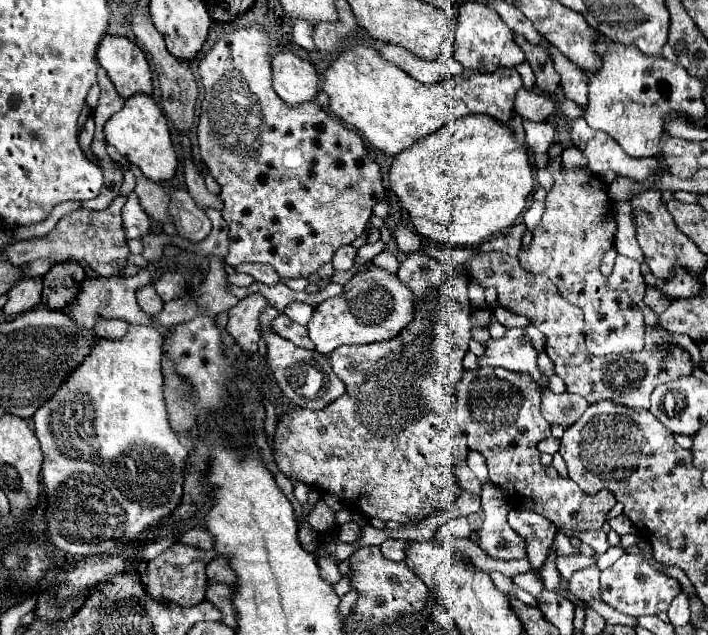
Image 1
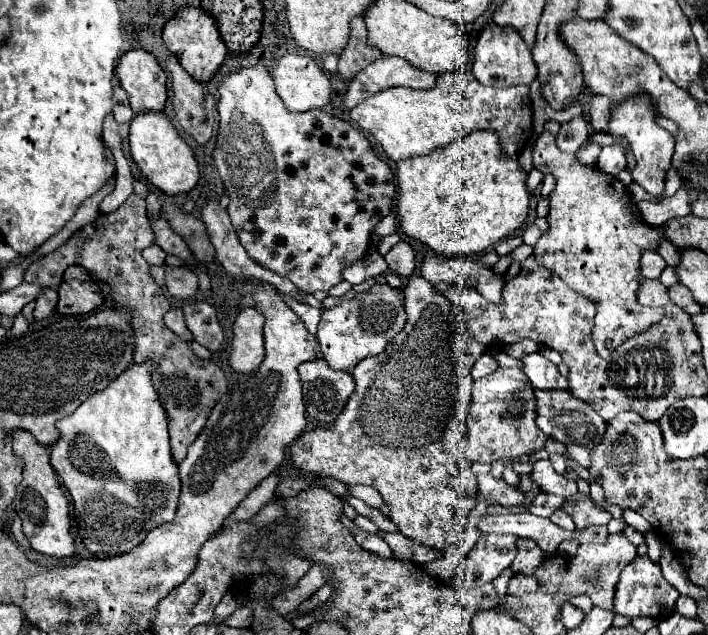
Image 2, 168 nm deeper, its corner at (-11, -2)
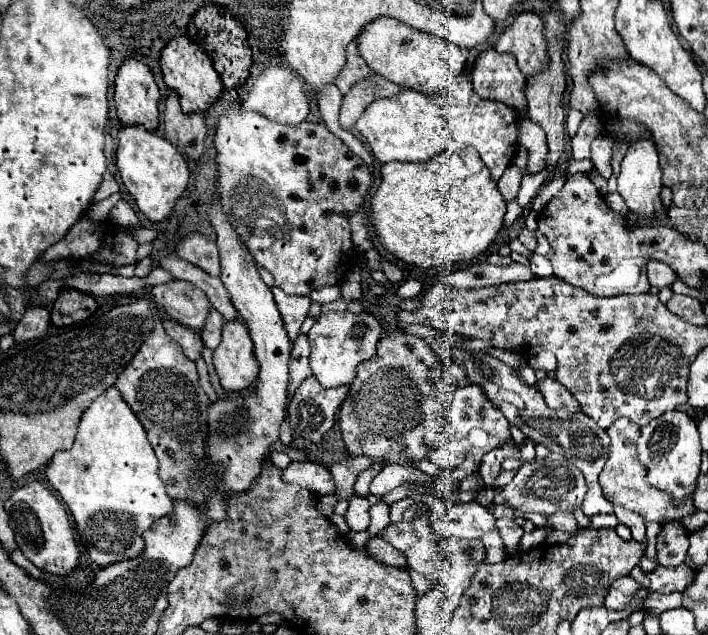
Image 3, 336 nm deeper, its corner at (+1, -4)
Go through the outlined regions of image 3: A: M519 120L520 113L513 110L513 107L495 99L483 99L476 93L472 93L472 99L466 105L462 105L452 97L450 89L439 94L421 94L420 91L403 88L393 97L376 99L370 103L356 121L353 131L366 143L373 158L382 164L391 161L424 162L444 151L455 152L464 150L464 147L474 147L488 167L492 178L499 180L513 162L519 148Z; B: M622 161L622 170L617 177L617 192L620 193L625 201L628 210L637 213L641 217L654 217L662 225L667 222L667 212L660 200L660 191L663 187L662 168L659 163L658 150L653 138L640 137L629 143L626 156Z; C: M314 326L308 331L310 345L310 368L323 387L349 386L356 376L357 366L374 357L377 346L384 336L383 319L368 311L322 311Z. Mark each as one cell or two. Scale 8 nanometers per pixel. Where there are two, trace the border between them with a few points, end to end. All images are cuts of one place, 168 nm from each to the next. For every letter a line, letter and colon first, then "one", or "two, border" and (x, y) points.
A: one
B: one
C: one

